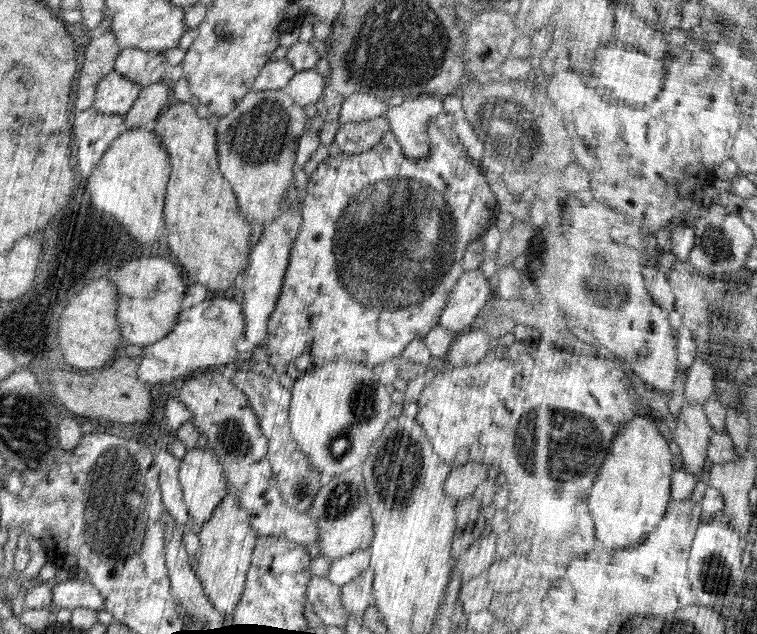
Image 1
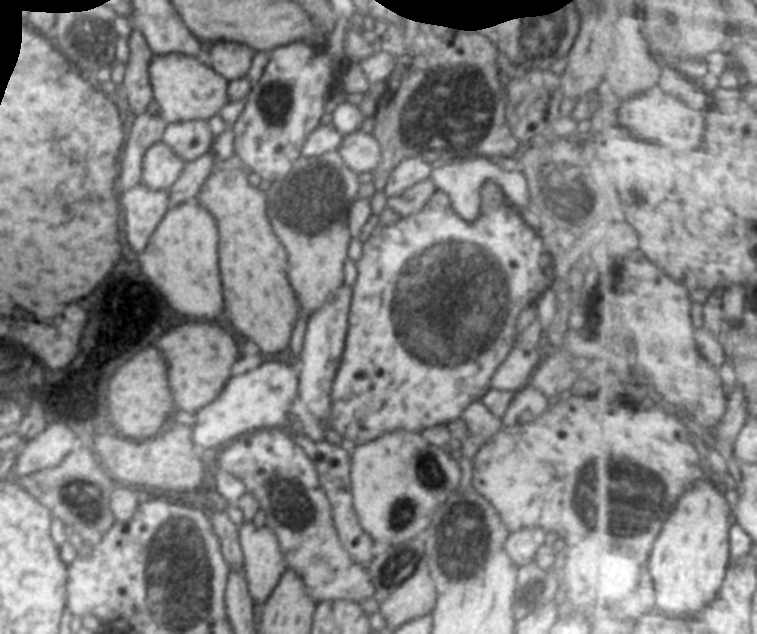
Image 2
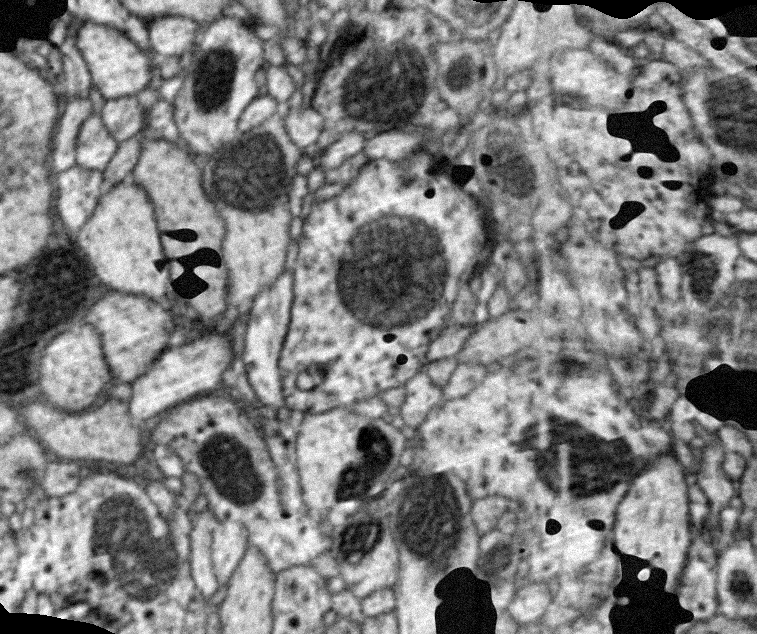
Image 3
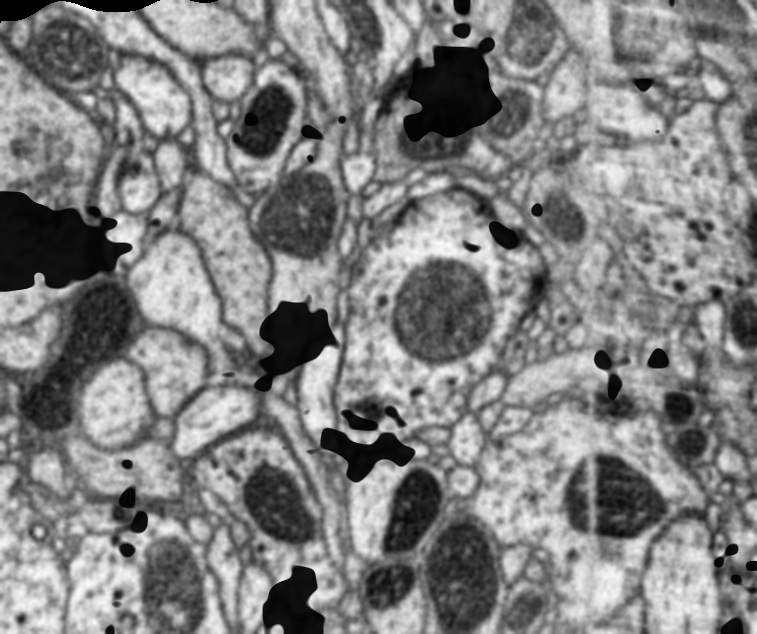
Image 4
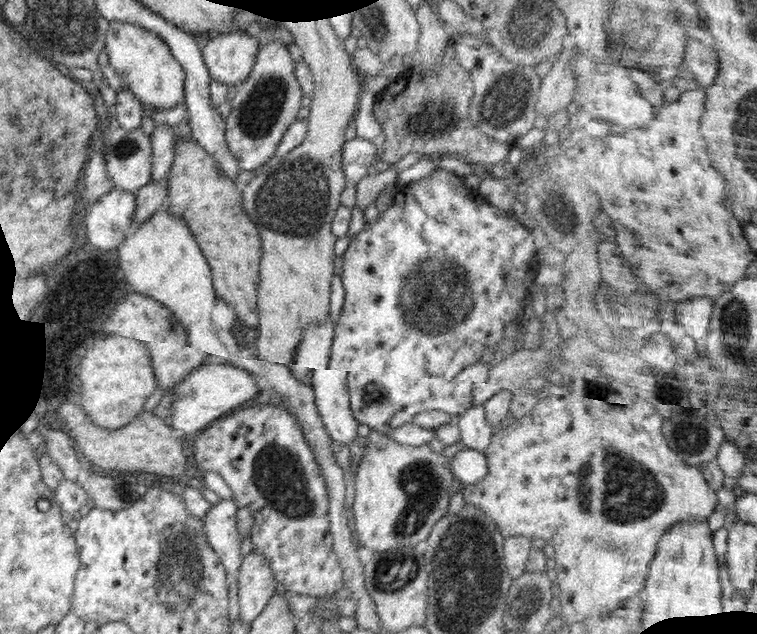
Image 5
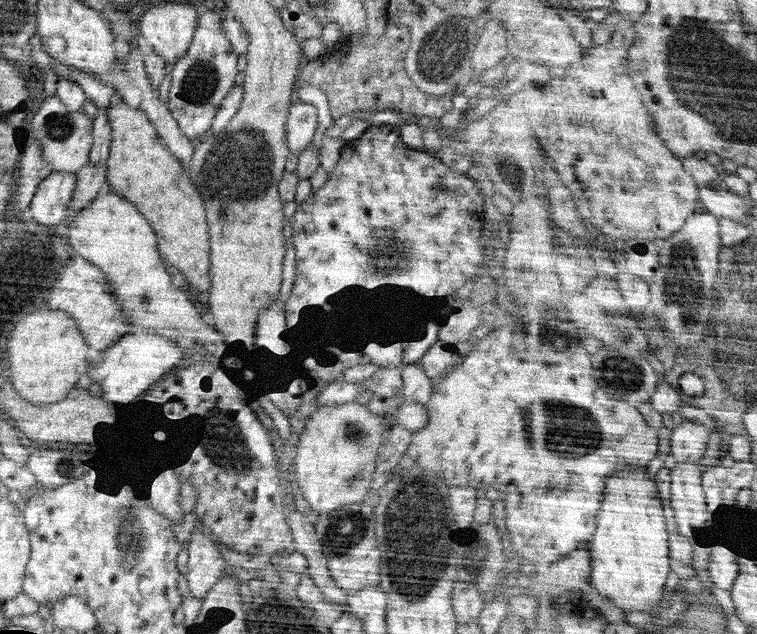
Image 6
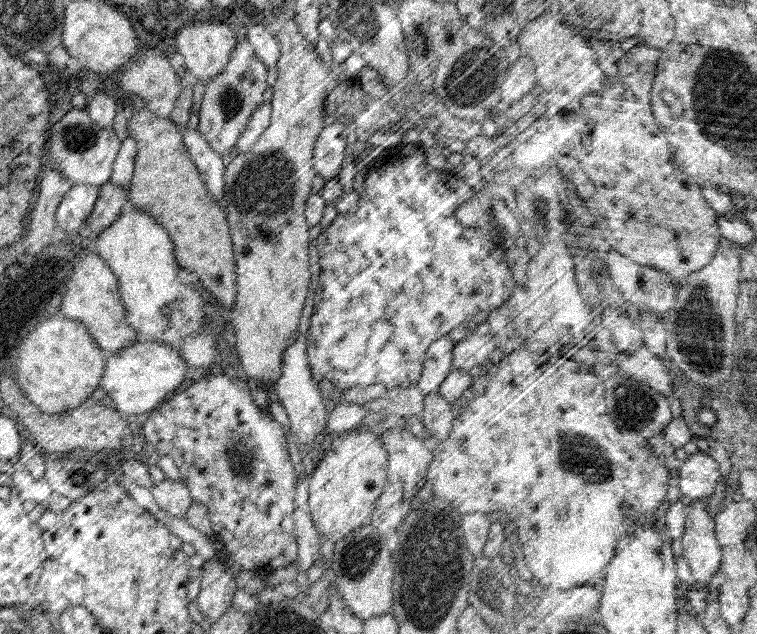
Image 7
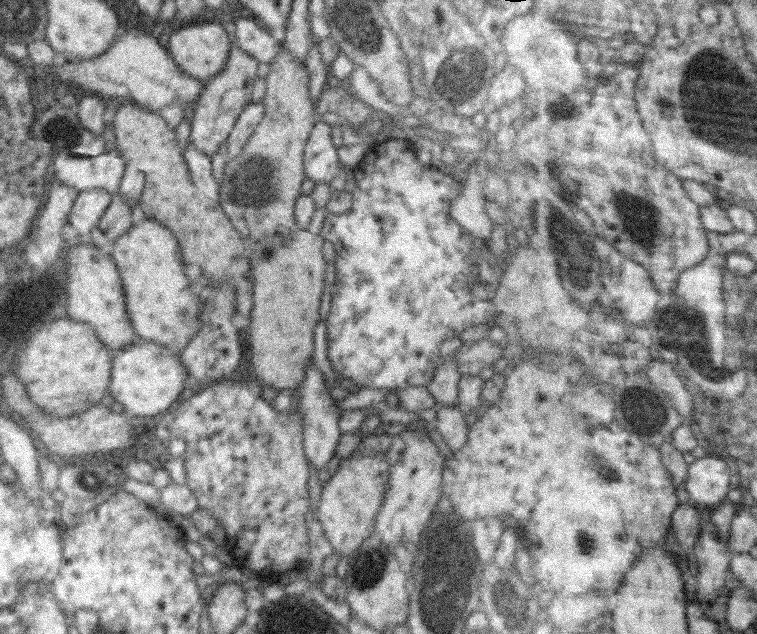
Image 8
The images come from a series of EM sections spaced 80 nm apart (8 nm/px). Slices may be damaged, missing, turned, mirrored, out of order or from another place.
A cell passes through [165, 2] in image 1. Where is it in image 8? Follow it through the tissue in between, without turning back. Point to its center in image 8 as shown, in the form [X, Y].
[81, 25]

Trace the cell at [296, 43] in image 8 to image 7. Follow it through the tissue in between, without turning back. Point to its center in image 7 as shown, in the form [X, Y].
[307, 11]

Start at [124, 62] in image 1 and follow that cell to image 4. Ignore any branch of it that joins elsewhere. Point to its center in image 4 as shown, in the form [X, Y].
[171, 158]

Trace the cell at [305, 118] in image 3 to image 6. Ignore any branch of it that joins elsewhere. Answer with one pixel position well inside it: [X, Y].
[302, 123]

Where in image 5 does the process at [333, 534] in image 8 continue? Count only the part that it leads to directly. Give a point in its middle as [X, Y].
[401, 492]

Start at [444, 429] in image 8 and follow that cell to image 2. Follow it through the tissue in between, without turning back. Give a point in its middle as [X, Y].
[482, 424]

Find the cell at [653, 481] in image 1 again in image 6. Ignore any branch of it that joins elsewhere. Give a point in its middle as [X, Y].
[631, 553]

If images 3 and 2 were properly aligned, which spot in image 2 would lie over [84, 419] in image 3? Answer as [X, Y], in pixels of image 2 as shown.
[143, 445]

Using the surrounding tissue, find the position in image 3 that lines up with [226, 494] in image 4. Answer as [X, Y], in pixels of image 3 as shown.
[178, 455]

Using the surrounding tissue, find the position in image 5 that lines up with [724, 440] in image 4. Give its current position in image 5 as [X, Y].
[731, 434]

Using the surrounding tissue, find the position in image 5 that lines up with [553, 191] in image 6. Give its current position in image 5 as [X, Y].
[607, 248]

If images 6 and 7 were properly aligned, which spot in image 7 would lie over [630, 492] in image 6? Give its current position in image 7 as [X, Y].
[643, 522]

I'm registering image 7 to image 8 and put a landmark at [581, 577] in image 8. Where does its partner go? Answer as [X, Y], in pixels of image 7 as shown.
[569, 573]

